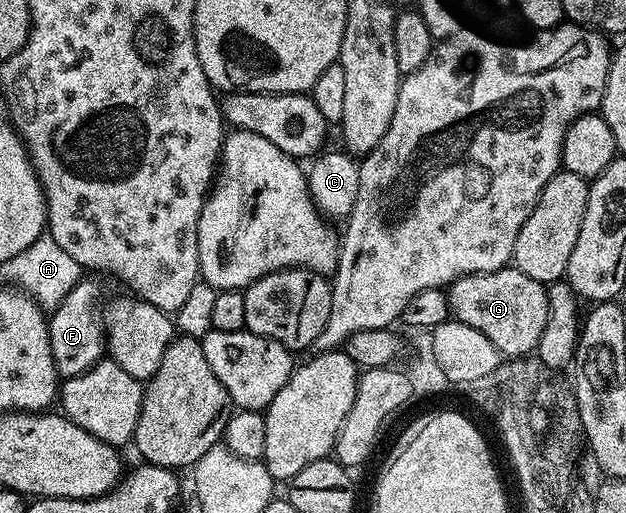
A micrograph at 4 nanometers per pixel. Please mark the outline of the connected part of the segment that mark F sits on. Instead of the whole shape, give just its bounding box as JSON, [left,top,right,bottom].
[48,277,106,380]

